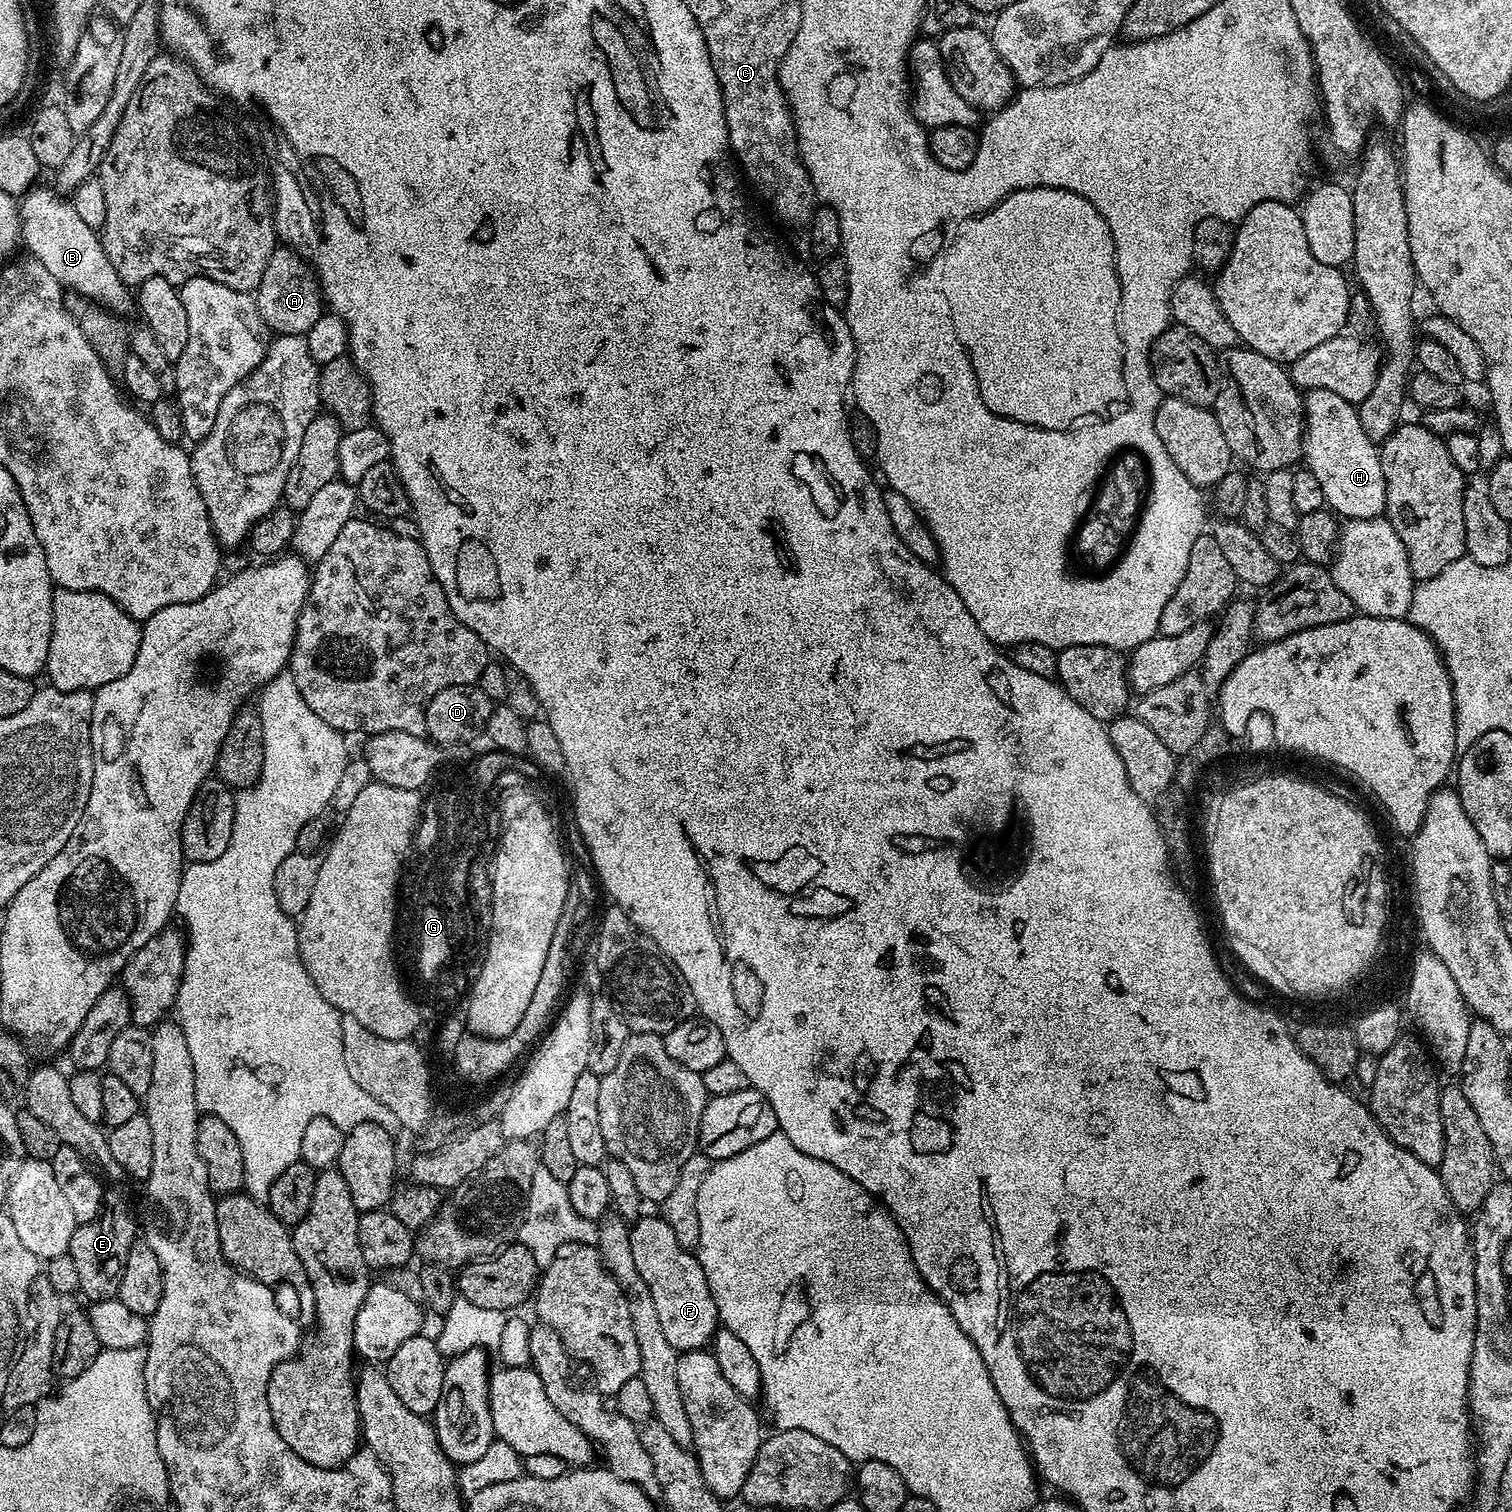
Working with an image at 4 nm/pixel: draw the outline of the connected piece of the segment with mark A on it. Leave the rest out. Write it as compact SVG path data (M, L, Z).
M277 246L270 254L270 262L262 273L262 282L258 282L254 299L262 322L276 336L304 336L326 308L320 282L311 264L287 246Z

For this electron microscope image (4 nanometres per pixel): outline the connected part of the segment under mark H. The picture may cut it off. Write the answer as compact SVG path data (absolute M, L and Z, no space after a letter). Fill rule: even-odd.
M1321 388L1307 389L1302 399L1302 460L1322 485L1325 505L1345 521L1383 517L1386 506L1386 478L1382 474L1380 449L1377 441L1371 440L1366 430L1362 430L1362 422L1356 413L1357 405Z

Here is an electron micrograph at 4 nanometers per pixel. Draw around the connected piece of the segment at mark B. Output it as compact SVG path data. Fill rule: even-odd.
M40 187L29 188L18 204L23 247L32 251L29 252L31 259L42 262L42 266L58 278L61 288L85 296L109 312L124 314L128 307L133 307L134 296L129 285L118 278L118 270L110 266L97 229L86 226L71 199L65 198L55 187Z

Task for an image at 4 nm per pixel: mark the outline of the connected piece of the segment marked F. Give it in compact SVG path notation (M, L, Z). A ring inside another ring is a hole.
M660 1214L641 1215L631 1225L629 1240L634 1263L639 1274L642 1274L642 1282L646 1282L650 1290L650 1298L654 1298L658 1323L666 1333L670 1346L674 1346L677 1353L707 1349L716 1335L718 1317L706 1274L696 1259L695 1251L683 1248L678 1238L674 1238L674 1230L670 1230Z

